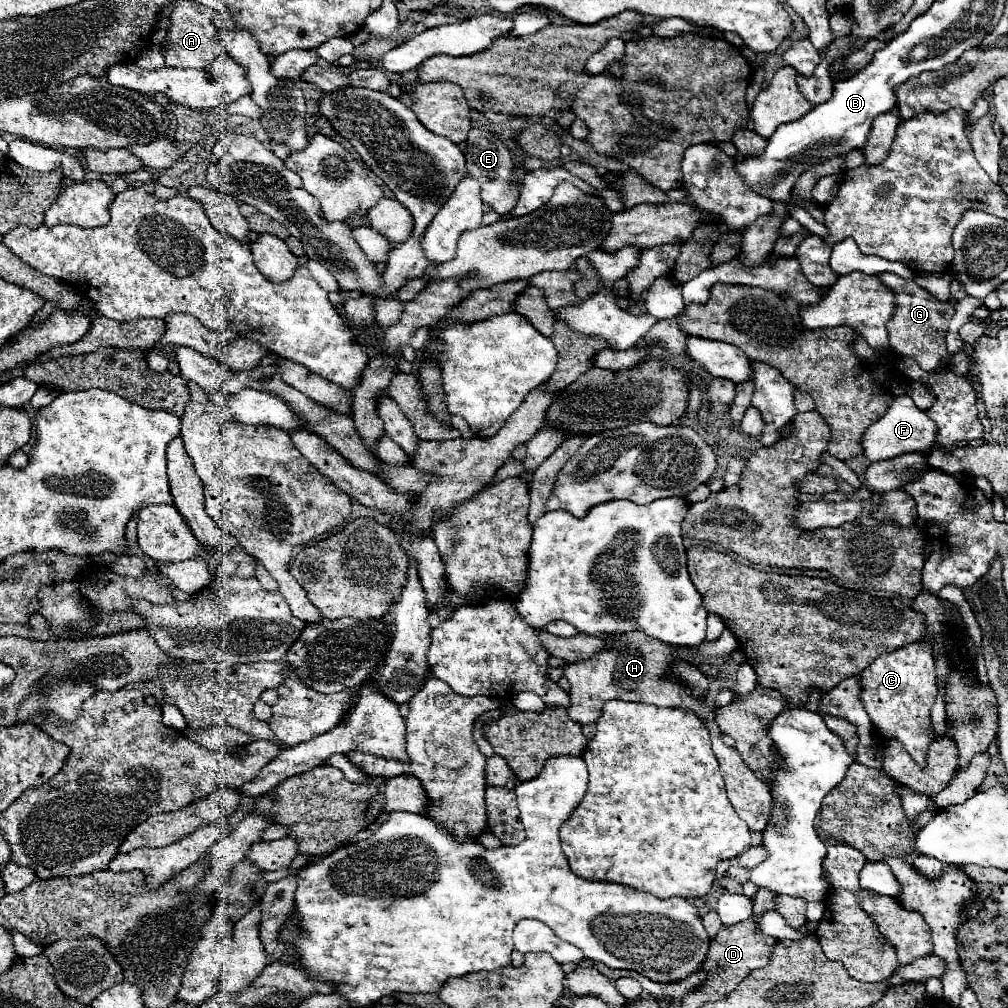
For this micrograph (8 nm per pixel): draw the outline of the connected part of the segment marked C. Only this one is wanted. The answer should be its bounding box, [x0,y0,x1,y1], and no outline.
[860,641,936,767]

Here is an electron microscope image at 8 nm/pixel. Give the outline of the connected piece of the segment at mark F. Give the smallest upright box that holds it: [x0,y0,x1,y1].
[862,395,938,461]

